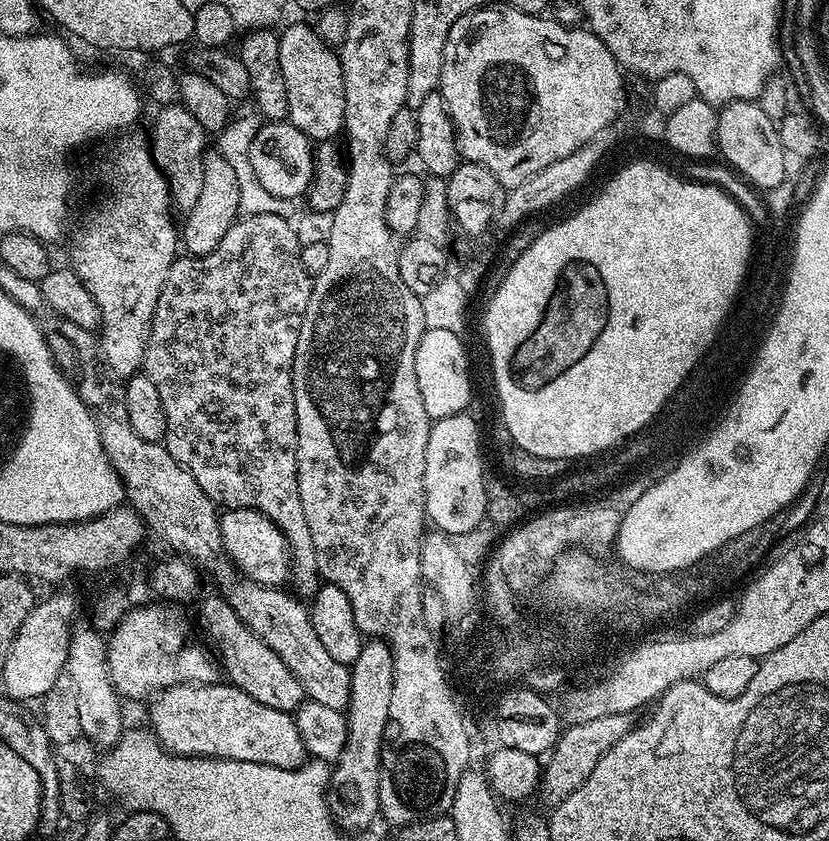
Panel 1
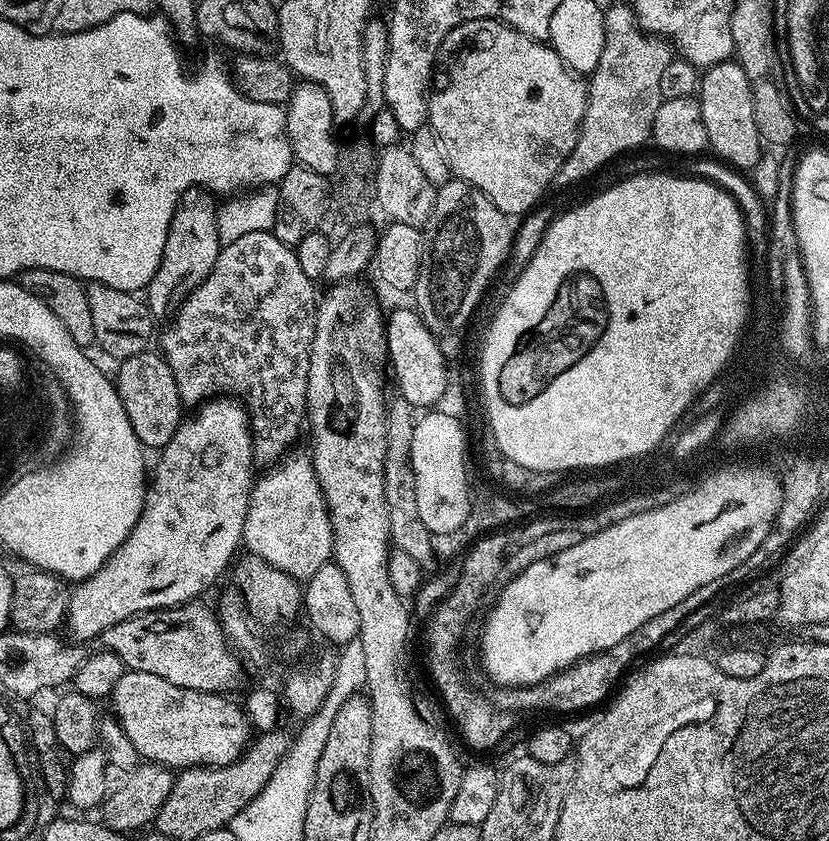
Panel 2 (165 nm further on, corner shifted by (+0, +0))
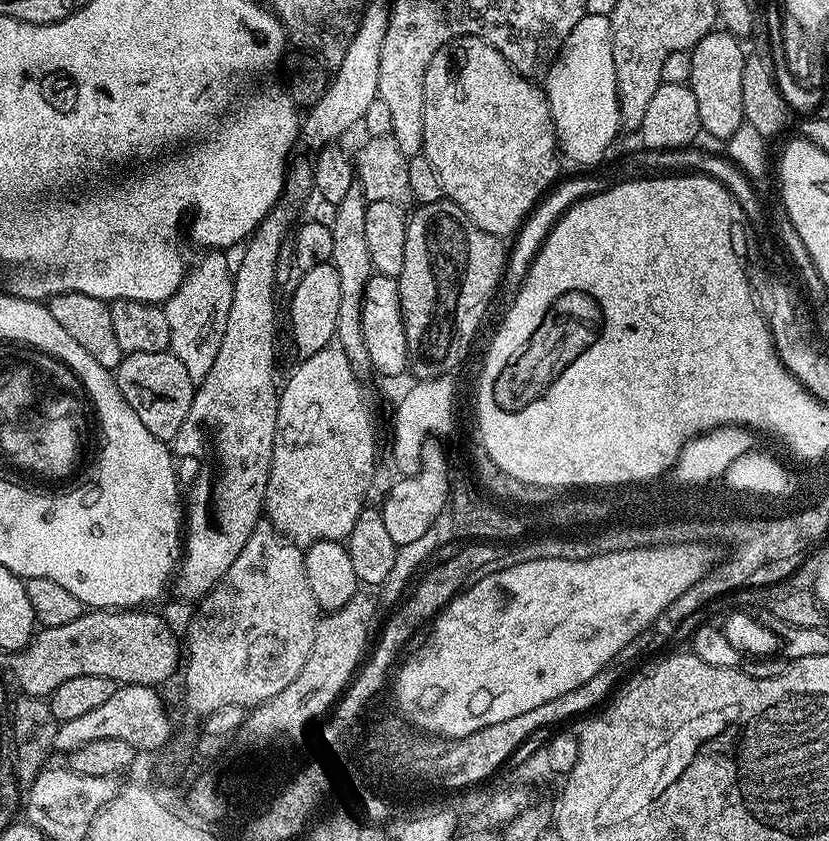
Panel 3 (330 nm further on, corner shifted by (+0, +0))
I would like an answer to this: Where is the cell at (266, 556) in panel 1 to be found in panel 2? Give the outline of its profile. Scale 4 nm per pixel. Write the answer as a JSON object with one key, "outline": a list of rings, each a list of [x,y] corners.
{"outline":[[[289,454],[279,461],[264,477],[257,479],[252,485],[252,501],[248,503],[246,526],[244,527],[243,547],[251,555],[262,558],[270,566],[282,570],[288,576],[293,576],[298,582],[307,582],[324,564],[333,559],[332,519],[322,494],[322,486],[316,477],[311,455],[295,456]]]}

